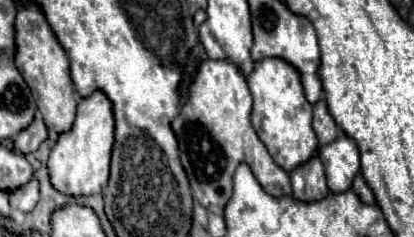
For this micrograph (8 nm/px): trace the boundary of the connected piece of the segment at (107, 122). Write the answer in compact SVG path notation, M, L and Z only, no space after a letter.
M97 89L89 97L81 97L73 127L65 133L59 133L59 139L51 149L49 175L53 187L71 197L101 193L103 185L109 179L109 161L113 143L115 143L113 103L103 91Z

